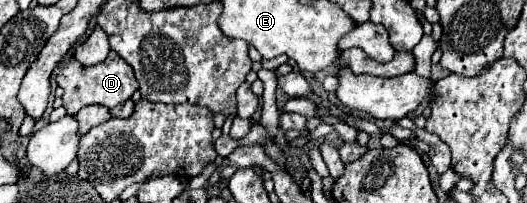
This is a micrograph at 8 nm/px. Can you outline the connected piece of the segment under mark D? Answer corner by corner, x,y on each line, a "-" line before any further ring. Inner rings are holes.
113,50
105,58
105,62
99,62
95,66
81,66
75,58
71,58
63,66
63,70
57,74
57,84
65,90
63,106
67,108
67,112
71,116
75,116
81,108
85,108
89,104
101,104
107,108
115,108
115,106
123,104
125,100
129,100
133,96
133,92
139,88
133,68

